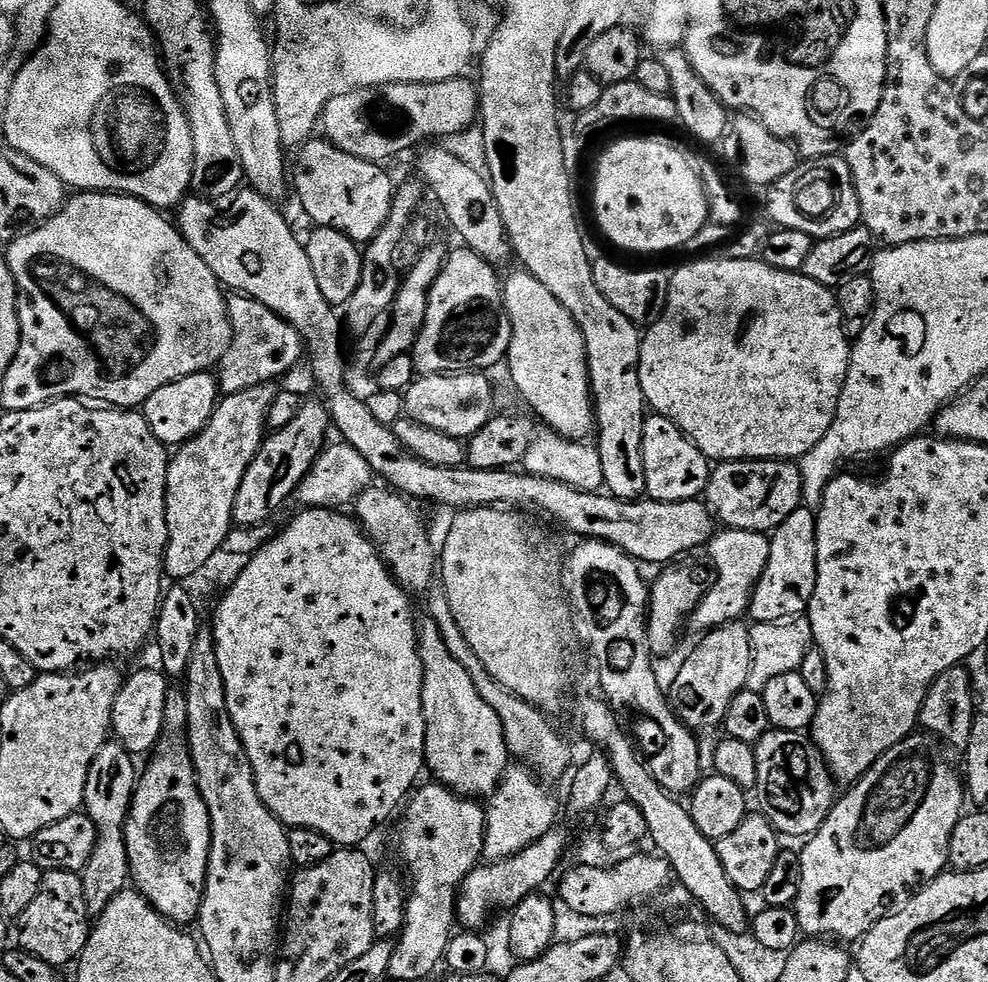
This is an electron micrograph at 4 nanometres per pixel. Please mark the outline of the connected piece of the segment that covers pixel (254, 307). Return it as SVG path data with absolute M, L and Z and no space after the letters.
M243 294L229 295L227 302L228 317L232 323L232 341L218 365L218 383L221 393L238 394L242 390L250 390L250 386L279 381L279 376L286 375L299 360L302 360L306 352L304 341L300 339L294 326L290 326L281 316L274 314L274 310L262 306L262 302Z

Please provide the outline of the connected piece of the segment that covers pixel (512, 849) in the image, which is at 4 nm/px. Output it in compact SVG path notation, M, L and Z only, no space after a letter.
M512 766L505 772L500 785L490 797L485 809L485 830L483 859L491 862L505 860L532 845L542 834L557 823L558 806L556 800L544 788L545 785L527 767Z

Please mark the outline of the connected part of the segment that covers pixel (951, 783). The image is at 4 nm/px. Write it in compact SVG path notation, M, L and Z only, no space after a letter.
M917 730L911 736L907 736L905 740L900 740L894 746L890 746L890 750L886 750L886 754L882 754L882 758L878 758L878 762L874 762L874 766L870 766L870 770L866 770L866 774L845 791L849 792L845 796L843 793L837 799L823 826L805 843L808 845L804 849L799 849L800 885L798 886L798 898L794 905L794 911L798 918L800 931L805 937L835 938L840 942L848 942L844 940L859 941L883 916L889 915L897 905L907 901L913 893L929 884L948 868L950 834L954 834L954 826L960 821L961 815L965 811L966 789L962 783L961 773L957 769L955 772L948 765L943 751L945 752L945 749L942 747L941 741L923 730Z

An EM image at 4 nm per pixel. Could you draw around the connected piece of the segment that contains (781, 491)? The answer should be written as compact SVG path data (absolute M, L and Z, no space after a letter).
M725 460L709 471L708 485L703 494L713 517L720 520L725 529L737 528L747 532L771 534L776 531L794 510L802 507L802 474L799 463L791 460Z

